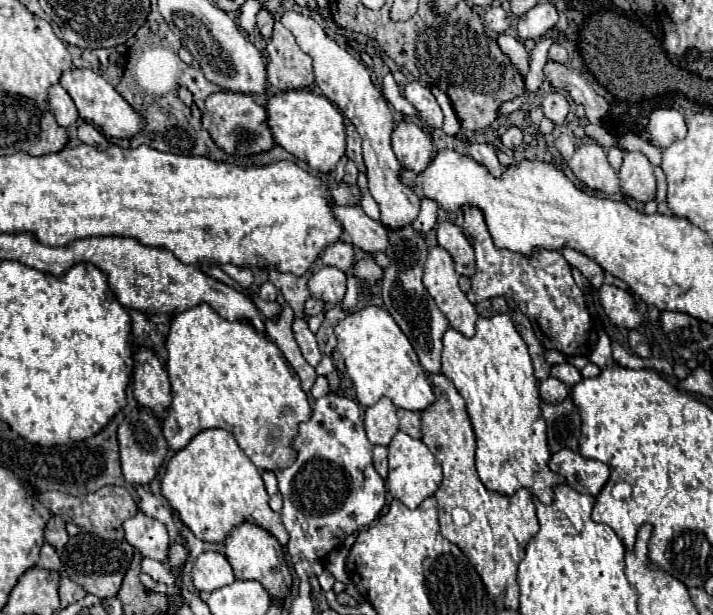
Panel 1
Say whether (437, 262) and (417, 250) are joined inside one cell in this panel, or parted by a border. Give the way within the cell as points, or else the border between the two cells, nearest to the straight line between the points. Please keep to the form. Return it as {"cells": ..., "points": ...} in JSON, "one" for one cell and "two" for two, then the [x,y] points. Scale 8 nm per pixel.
{"cells":"two","points":[[429,247],[428,257],[424,264],[423,283],[430,296],[434,298],[436,306],[448,318],[450,327]]}

